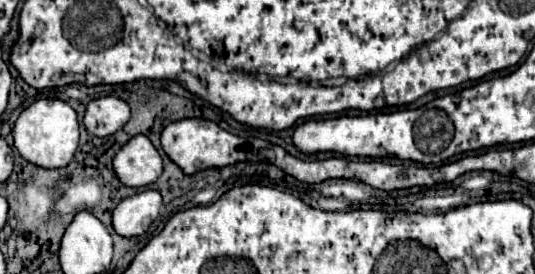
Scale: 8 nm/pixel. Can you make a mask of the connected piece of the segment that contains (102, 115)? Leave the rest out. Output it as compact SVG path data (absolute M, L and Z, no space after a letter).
M105 96L87 104L83 124L93 136L111 136L129 120L129 106L121 98Z

